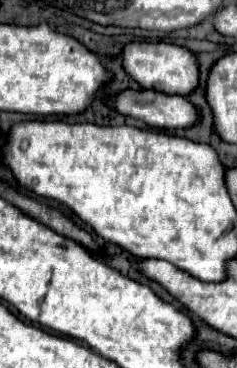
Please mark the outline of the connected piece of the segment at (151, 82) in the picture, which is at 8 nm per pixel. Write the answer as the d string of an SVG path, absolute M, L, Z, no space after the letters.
M129 43L123 51L123 67L127 73L145 89L169 93L169 95L191 95L199 85L199 59L193 51L173 43Z

